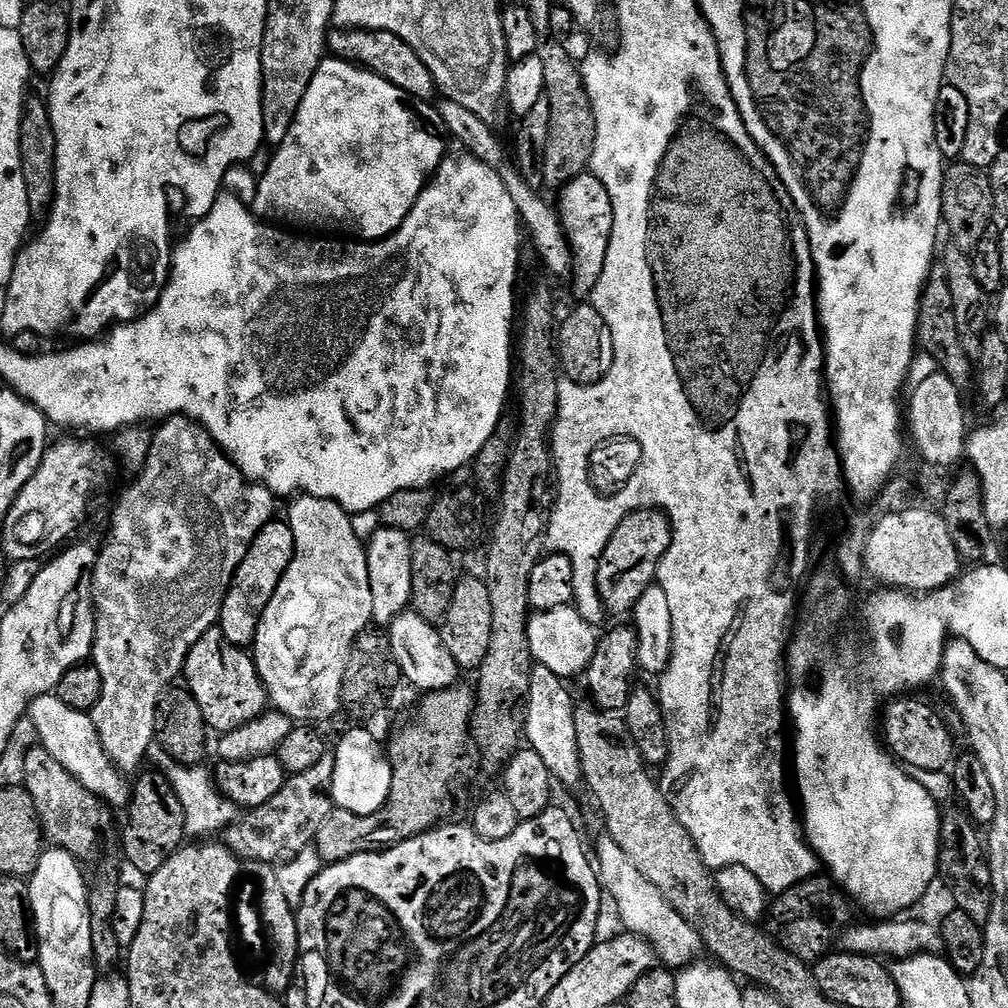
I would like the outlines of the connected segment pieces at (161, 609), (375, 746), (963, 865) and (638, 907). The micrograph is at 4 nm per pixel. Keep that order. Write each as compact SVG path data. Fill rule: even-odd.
M170 416L155 429L150 446L150 454L146 462L139 469L136 481L124 492L124 497L116 504L112 512L112 529L104 540L104 545L99 545L96 565L90 574L92 577L92 605L96 608L96 637L92 643L91 663L96 665L98 674L102 674L102 698L98 698L95 708L90 715L94 726L98 730L98 738L106 750L113 764L121 773L129 774L149 755L149 748L156 739L156 711L158 702L164 693L173 687L175 676L179 677L184 671L184 663L188 657L188 651L206 634L206 630L213 627L220 619L220 607L224 601L224 595L232 584L232 577L236 574L236 567L242 562L242 558L248 552L248 546L252 539L267 526L273 523L276 512L277 497L272 491L263 488L260 484L254 484L247 476L241 474L239 468L232 463L229 456L216 444L201 424L195 424L188 416Z
M352 728L334 748L333 778L330 795L336 808L349 811L353 817L374 814L390 794L392 767L383 743L376 741L372 732L364 728Z
M958 806L947 807L941 813L940 821L940 838L941 838L941 851L940 859L943 871L949 876L951 881L966 882L974 880L978 884L984 884L984 888L975 888L972 884L962 884L953 887L951 899L956 900L955 907L964 915L968 916L974 922L980 925L988 921L989 916L992 914L992 890L989 885L991 883L991 876L988 872L987 865L983 857L978 856L978 852L982 850L982 846L978 844L977 827L972 821L968 812ZM957 807L957 808L956 808Z
M607 834L596 844L594 867L600 877L600 887L612 899L616 912L620 915L620 924L625 933L640 936L652 946L652 951L658 957L659 963L669 970L687 968L697 959L699 952L705 951L704 941L701 940L698 930L690 926L682 918L682 914L670 901L622 854L622 846L614 842L614 838Z

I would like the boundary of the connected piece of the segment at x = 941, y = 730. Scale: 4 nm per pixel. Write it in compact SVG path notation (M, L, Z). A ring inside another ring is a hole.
M896 698L888 709L882 712L882 740L889 753L901 765L909 769L934 770L942 772L953 767L958 756L958 749L952 745L952 736L943 720L935 710L920 700ZM884 728L884 732L883 732Z

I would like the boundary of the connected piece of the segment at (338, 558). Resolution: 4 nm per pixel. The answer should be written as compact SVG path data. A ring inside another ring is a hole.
M299 495L289 504L292 505L288 508L286 523L294 536L294 554L260 616L250 655L268 692L271 707L293 722L316 722L312 720L328 720L336 711L341 711L342 678L348 655L361 632L373 623L374 600L370 594L368 555L362 536L360 540L352 525L353 517L333 500Z

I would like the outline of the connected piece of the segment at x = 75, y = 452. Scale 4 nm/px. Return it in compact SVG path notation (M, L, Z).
M64 440L47 449L41 464L17 494L12 511L5 518L2 533L4 552L9 561L43 561L73 539L71 536L88 512L88 499L112 474L113 457L109 456L98 445L82 440Z

